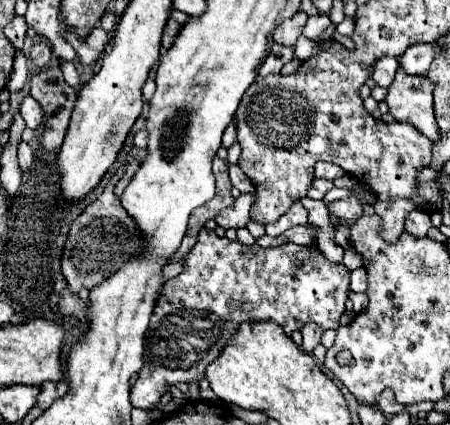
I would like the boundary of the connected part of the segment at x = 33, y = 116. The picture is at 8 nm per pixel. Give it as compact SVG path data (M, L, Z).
M26 96L20 104L20 116L24 118L26 126L36 130L42 122L44 122L44 114L42 114L42 106L32 98L32 96Z

